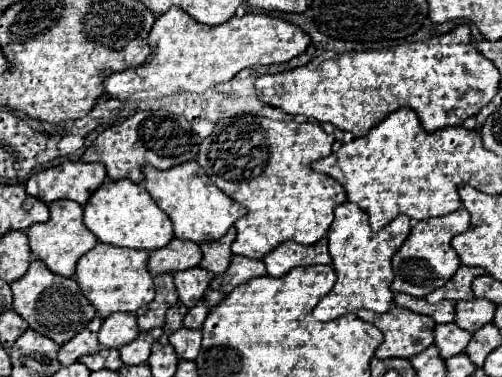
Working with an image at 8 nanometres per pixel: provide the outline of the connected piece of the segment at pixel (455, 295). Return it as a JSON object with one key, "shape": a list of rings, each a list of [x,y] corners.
{"shape":[[[460,266],[458,272],[450,278],[450,280],[441,288],[438,288],[428,294],[425,299],[430,304],[437,304],[438,302],[447,299],[457,302],[459,300],[472,300],[472,280],[486,274],[480,268],[470,268],[470,266]]]}

